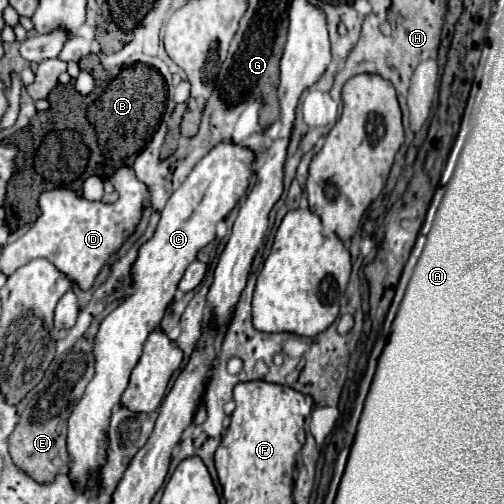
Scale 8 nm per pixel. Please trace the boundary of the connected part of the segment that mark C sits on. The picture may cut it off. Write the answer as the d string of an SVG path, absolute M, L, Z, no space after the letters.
M220 142L214 146L194 166L184 184L168 198L154 236L140 246L138 258L130 270L134 290L100 324L94 338L94 378L86 386L80 402L76 402L68 418L68 478L74 490L86 490L90 484L100 484L100 468L106 462L110 412L120 402L120 396L130 380L130 372L142 356L142 346L148 334L160 324L188 264L196 260L196 254L208 242L214 240L216 224L224 220L226 214L236 206L238 198L246 194L252 178L252 164L254 152L248 148L232 142Z

